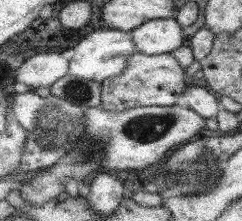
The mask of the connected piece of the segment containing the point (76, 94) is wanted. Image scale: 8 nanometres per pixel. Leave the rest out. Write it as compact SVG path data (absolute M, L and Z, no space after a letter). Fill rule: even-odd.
M67 74L50 87L51 95L70 104L96 108L101 106L101 84Z

